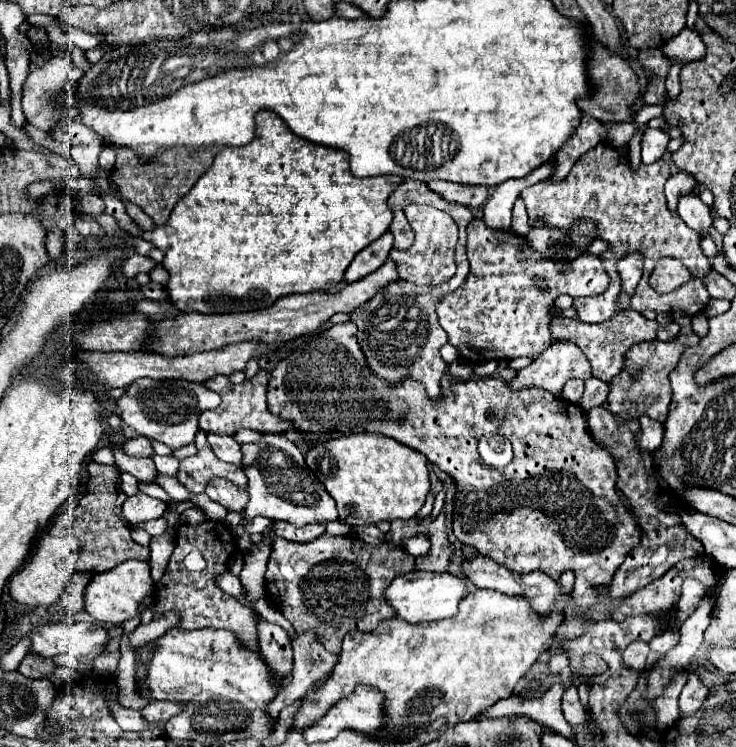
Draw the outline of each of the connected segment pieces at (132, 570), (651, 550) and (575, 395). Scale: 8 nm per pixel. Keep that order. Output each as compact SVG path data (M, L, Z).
M126 560L106 572L98 572L92 576L84 590L84 610L98 622L110 622L110 624L122 624L124 620L138 614L138 606L146 596L152 594L154 582L150 576L148 562L140 560Z
M598 406L598 408L592 408L586 412L586 424L588 424L590 434L596 438L596 442L602 448L606 448L612 454L612 458L616 460L616 474L618 474L616 488L628 498L630 510L640 528L640 544L630 552L630 556L618 568L618 572L614 574L614 580L608 586L610 598L626 598L626 596L634 594L636 590L648 586L650 582L658 580L660 576L664 576L682 558L702 556L702 544L686 532L678 514L666 514L656 504L656 500L654 500L656 492L650 488L650 480L658 480L654 460L650 454L642 454L638 450L638 446L634 444L634 434L638 432L638 422L630 422L630 426L618 426L618 422L610 420L610 414L606 414L606 410L602 410Z
M568 380L566 384L564 384L564 388L562 388L562 398L564 400L568 400L568 402L578 402L580 400L580 396L582 396L582 392L584 392L584 382L582 380Z

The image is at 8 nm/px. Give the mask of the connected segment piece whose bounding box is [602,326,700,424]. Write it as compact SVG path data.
M682 326L678 336L670 342L662 340L652 340L652 342L642 342L638 346L632 346L626 352L626 360L622 366L622 372L612 378L610 382L610 394L606 402L602 404L606 410L610 410L620 424L626 424L630 420L640 418L642 414L648 414L656 422L666 422L668 416L668 406L672 400L670 392L670 380L668 374L678 366L678 360L682 352L700 340L692 340L692 326Z

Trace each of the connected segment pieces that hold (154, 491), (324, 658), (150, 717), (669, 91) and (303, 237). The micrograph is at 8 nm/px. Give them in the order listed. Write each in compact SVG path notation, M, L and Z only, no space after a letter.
M140 482L138 488L141 492L154 498L161 499L166 503L169 503L172 500L170 496L157 484L146 484Z
M308 630L304 634L294 632L290 636L290 640L292 640L294 659L293 679L279 691L276 700L272 700L268 704L270 714L274 714L274 716L278 716L282 708L286 708L302 698L318 678L328 676L338 660L338 656L326 652L324 646L320 642L316 642L318 638L312 630Z
M154 700L154 702L146 704L140 714L142 714L142 718L144 718L146 722L166 722L166 720L170 720L172 716L176 716L180 710L182 710L182 704Z
M674 64L674 66L670 68L668 80L666 80L666 102L668 102L668 100L674 100L674 98L680 94L680 84L678 84L680 68L682 68L682 66L678 66L678 64Z
M262 110L256 114L256 130L254 130L254 140L242 148L222 148L216 154L214 164L210 166L210 170L206 174L202 174L198 178L198 182L190 188L188 194L184 194L180 198L180 202L174 206L170 220L164 226L154 228L152 232L139 230L137 224L131 220L123 202L111 195L103 197L105 203L105 212L116 218L119 226L130 232L128 234L148 240L150 244L154 244L156 248L160 248L164 252L164 260L162 266L168 270L170 278L164 284L164 290L170 298L172 304L176 304L180 310L184 312L200 312L200 314L236 314L236 312L252 312L252 310L262 310L272 306L278 298L282 296L290 296L290 294L304 294L304 292L330 292L336 284L340 284L344 280L344 272L350 266L350 262L354 260L354 256L366 248L368 244L372 244L376 238L380 238L380 234L384 234L390 228L392 222L392 212L386 204L390 192L394 190L394 186L398 186L398 182L402 182L402 178L398 176L376 176L374 180L362 180L358 176L354 176L348 168L348 154L338 150L338 148L328 148L322 144L312 144L308 140L298 138L294 132L288 130L288 126L282 122L282 118L278 118L274 112L270 110Z

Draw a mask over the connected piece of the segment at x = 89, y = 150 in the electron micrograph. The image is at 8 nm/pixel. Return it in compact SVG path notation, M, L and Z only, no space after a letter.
M70 124L68 134L72 136L72 142L74 142L72 148L68 148L68 150L70 150L76 166L80 168L80 174L90 180L96 178L100 172L98 154L102 150L98 136L94 136L94 132L82 124Z

